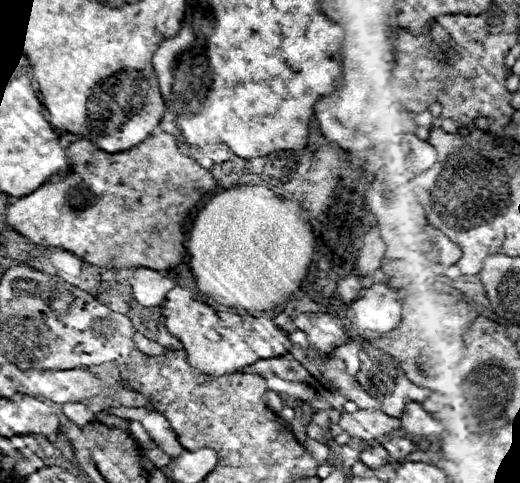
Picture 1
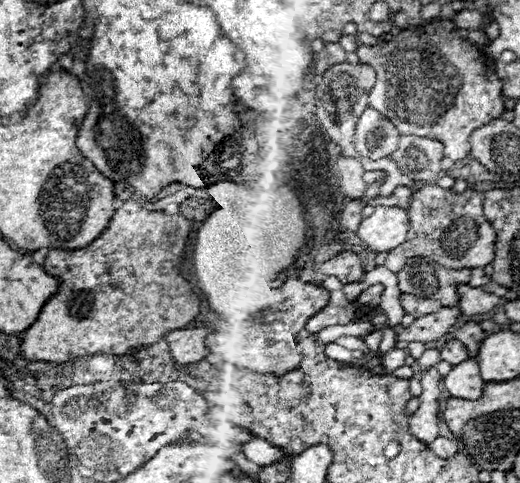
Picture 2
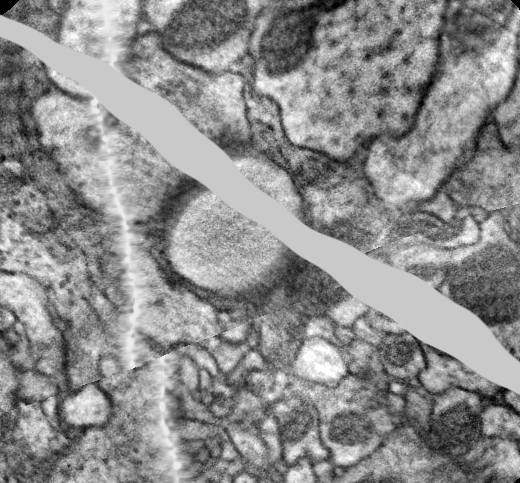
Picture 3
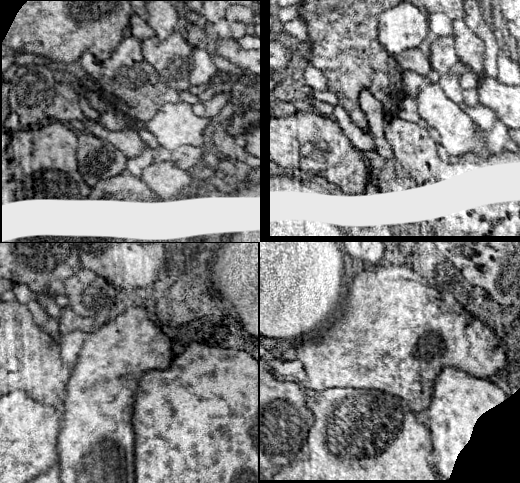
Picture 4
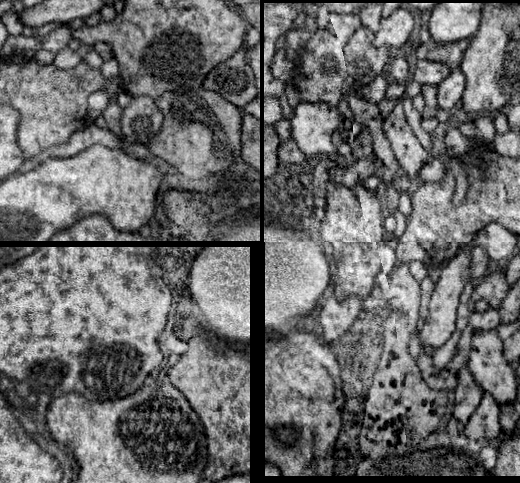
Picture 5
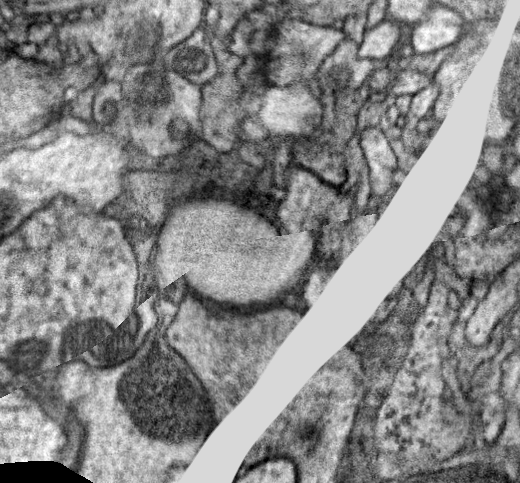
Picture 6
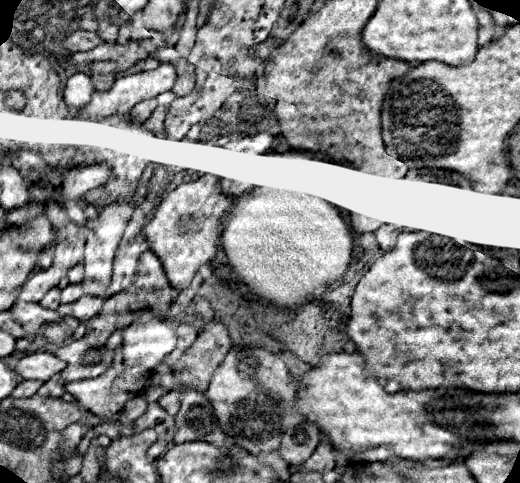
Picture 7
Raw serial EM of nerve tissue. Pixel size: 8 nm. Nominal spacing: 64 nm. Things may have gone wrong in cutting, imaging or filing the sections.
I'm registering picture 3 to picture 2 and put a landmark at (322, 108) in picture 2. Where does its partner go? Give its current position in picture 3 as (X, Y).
(390, 227)

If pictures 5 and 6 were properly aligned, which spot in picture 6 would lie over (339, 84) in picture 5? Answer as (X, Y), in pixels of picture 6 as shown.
(312, 72)

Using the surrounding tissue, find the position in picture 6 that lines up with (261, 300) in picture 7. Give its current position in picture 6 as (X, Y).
(203, 194)

